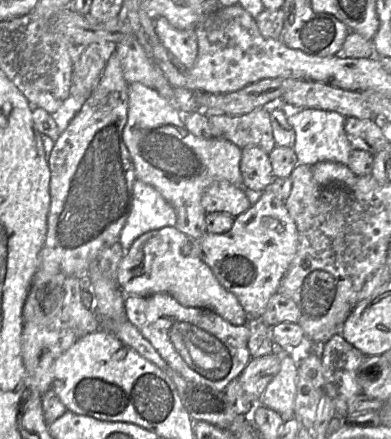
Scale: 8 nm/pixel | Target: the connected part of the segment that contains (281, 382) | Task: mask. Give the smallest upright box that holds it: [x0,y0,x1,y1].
[257,350,298,420]

